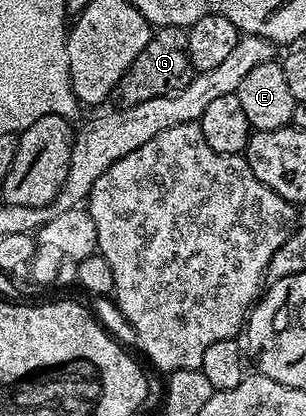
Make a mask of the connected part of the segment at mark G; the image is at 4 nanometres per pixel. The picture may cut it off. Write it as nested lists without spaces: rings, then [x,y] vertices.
[[[161,26],[152,33],[151,39],[141,54],[133,60],[128,70],[121,76],[113,95],[113,102],[118,109],[133,108],[144,100],[153,100],[153,96],[173,94],[185,88],[193,76],[187,30],[182,26]]]

